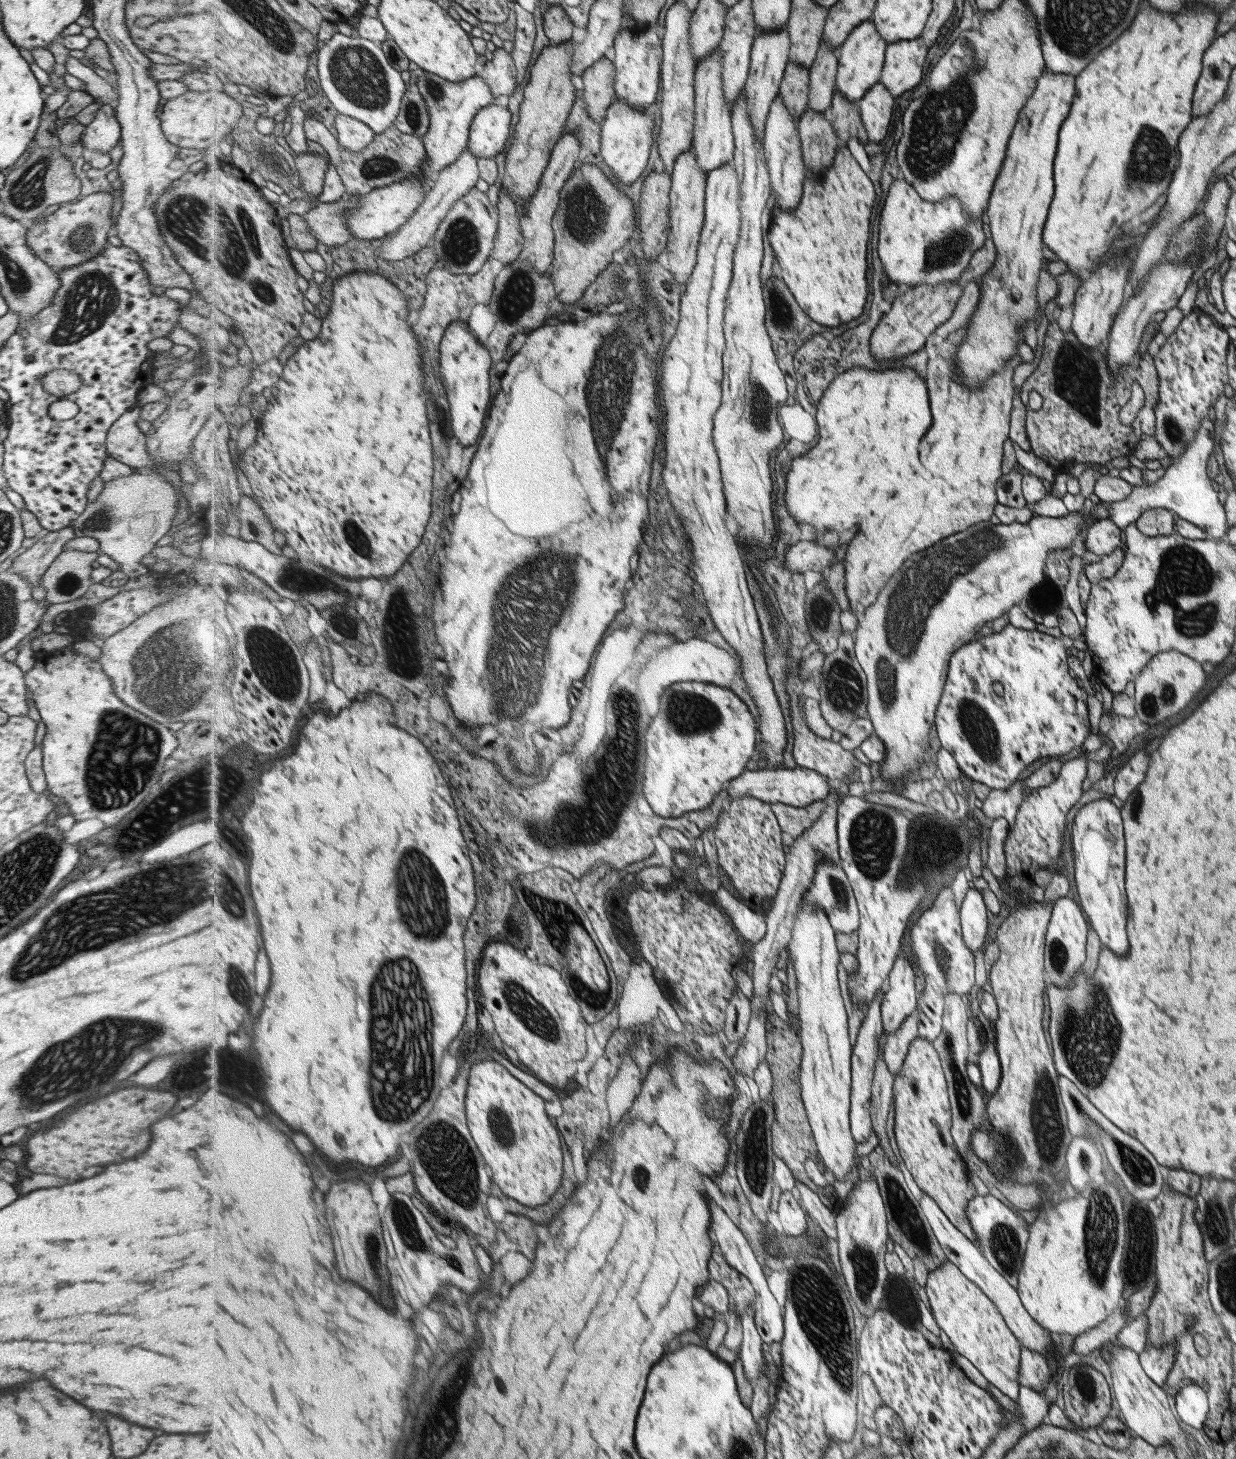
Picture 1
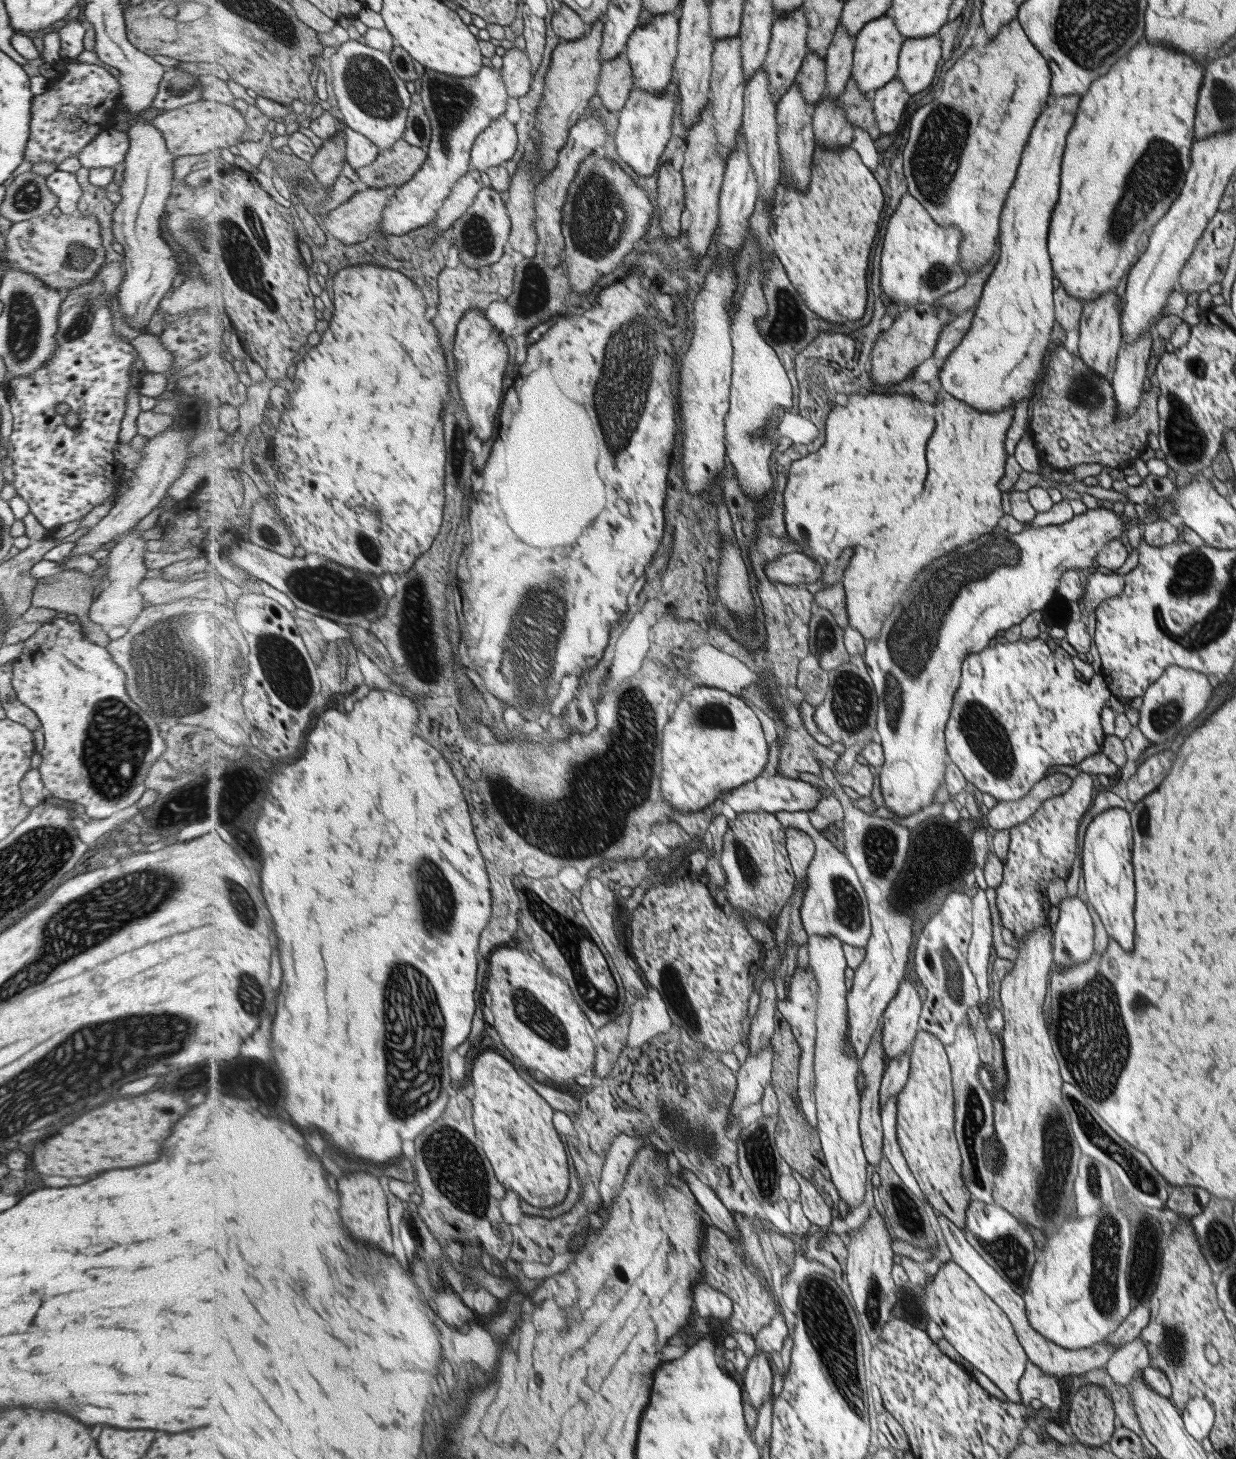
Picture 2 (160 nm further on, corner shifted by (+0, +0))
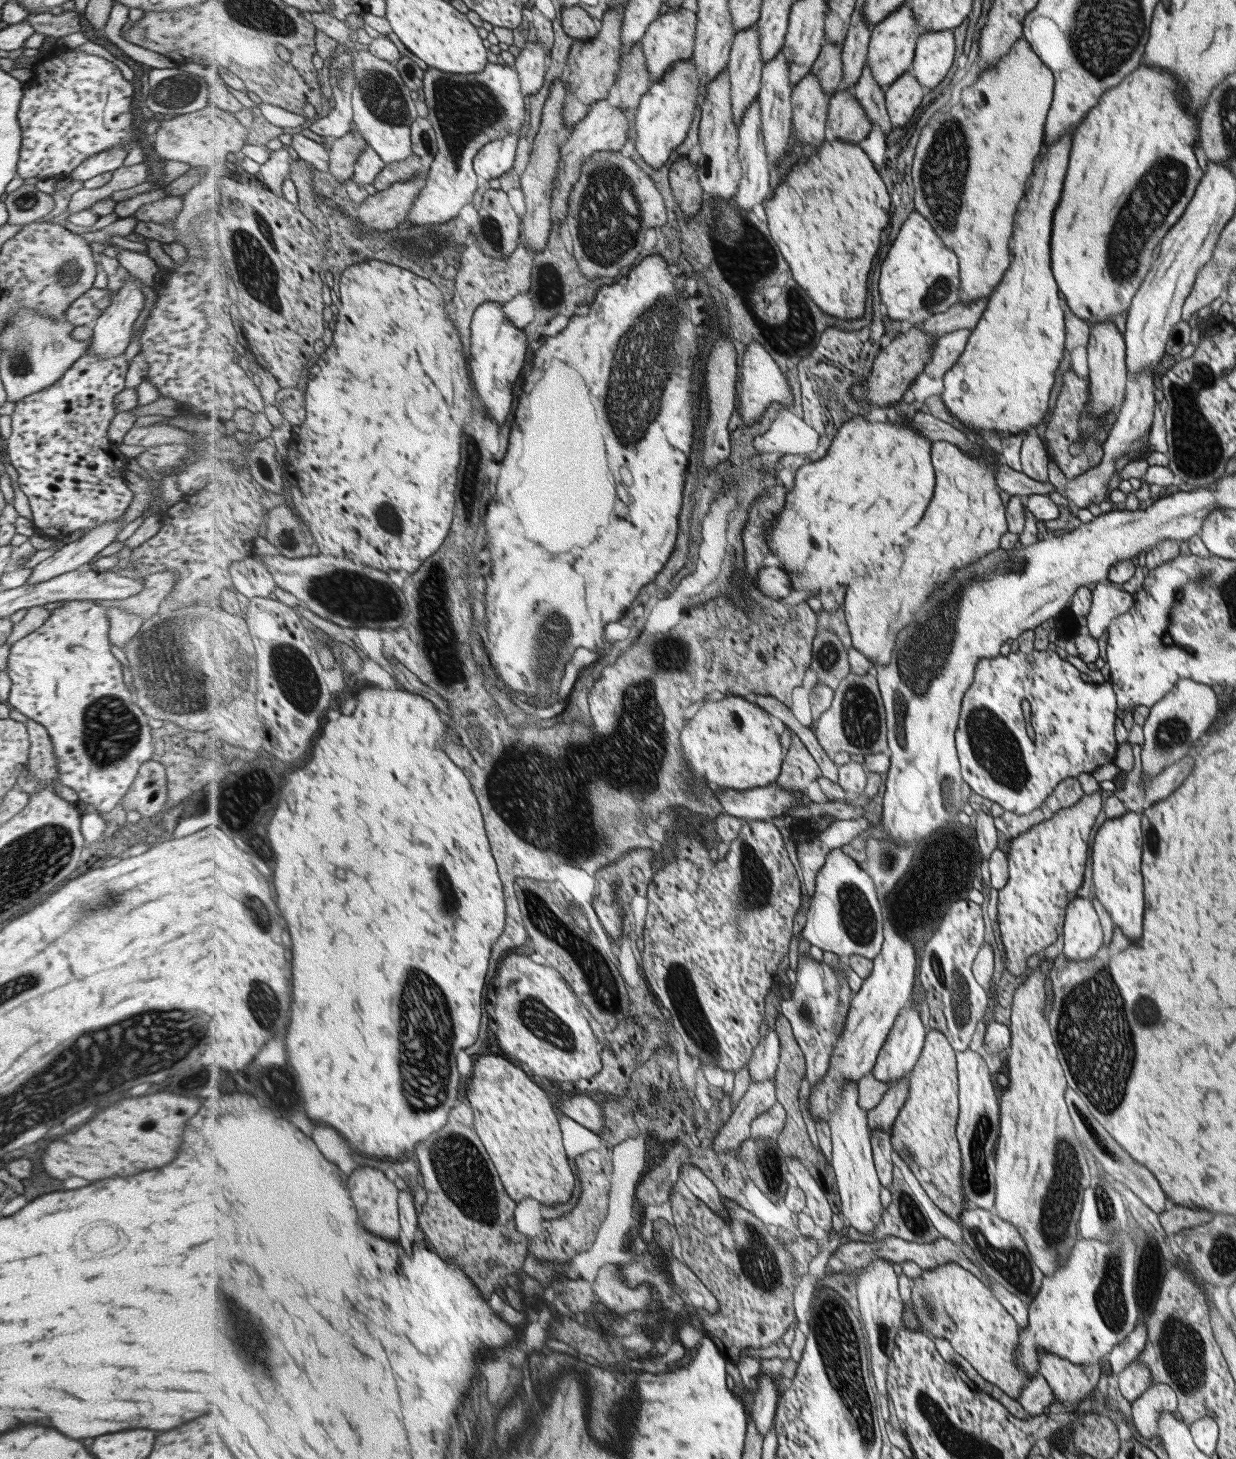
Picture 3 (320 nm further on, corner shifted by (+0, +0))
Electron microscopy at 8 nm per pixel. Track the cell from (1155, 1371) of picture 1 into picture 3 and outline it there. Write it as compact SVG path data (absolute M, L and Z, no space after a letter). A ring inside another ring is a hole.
M1158 1382L1148 1386L1148 1389L1130 1403L1133 1427L1143 1438L1158 1436L1157 1418L1160 1412L1173 1412L1177 1406L1176 1394L1170 1386Z

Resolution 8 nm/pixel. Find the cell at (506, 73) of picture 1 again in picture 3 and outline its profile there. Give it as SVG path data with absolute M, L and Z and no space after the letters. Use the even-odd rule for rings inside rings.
M537 40L527 42L525 48L521 49L514 66L519 73L525 95L537 94L543 88L550 63L551 59L544 44Z

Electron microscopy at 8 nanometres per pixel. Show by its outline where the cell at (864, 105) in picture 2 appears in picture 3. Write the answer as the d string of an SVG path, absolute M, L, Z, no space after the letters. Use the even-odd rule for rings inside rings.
M866 66L863 69L862 77L852 90L858 101L865 107L872 122L878 124L885 134L889 133L893 126L885 102L885 88L882 88L873 78L871 67Z

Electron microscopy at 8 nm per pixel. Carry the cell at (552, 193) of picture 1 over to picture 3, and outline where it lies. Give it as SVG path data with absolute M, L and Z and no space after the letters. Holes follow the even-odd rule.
M609 100L597 101L588 114L579 121L572 129L569 140L562 147L561 160L556 178L555 192L553 192L553 203L551 203L553 222L566 223L569 214L569 202L575 184L582 175L584 161L599 151L619 151L629 140L631 124L622 106L611 106Z

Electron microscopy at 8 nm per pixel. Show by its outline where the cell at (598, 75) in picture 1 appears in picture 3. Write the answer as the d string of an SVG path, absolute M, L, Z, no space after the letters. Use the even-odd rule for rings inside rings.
M640 42L629 53L623 53L621 66L620 76L614 84L619 92L620 106L627 110L637 109L653 85L652 72Z

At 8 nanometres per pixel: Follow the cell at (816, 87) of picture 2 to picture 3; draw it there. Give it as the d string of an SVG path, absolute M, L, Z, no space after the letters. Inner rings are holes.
M826 42L820 57L813 65L812 72L826 93L834 94L844 88L844 46L837 43Z

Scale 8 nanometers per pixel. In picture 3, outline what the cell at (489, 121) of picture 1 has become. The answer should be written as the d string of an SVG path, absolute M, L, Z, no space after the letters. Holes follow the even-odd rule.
M510 134L501 140L494 140L484 146L474 160L474 169L483 184L493 178L501 178L515 164L519 135Z

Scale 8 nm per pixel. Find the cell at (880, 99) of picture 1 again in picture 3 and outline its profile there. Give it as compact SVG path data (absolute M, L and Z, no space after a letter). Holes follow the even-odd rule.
M905 72L884 88L887 111L893 128L907 124L923 98L920 82L917 82L911 73Z

